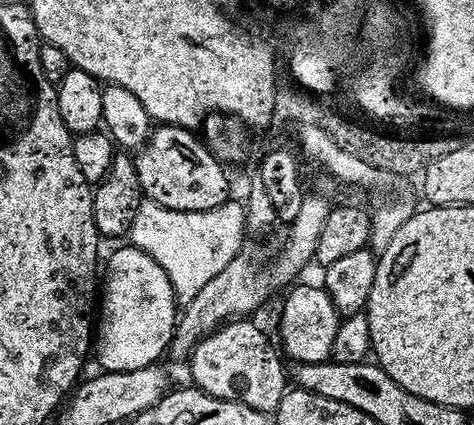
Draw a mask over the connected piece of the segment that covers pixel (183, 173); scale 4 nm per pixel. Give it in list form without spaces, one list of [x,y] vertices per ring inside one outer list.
[[[163,124],[154,129],[147,137],[147,143],[138,149],[134,157],[137,166],[137,178],[141,178],[141,190],[144,197],[169,210],[181,210],[182,212],[204,212],[213,210],[217,206],[227,203],[232,199],[231,180],[223,173],[220,157],[202,139],[199,140],[187,128],[179,124]]]

